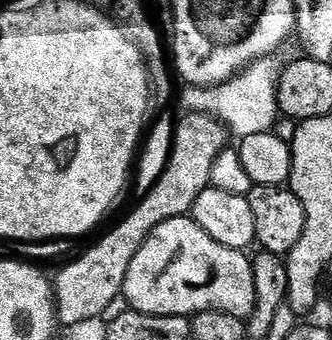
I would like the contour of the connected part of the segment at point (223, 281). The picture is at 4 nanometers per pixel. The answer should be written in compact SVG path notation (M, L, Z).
M193 216L173 217L160 227L136 251L132 267L122 284L122 291L131 310L146 313L148 316L184 316L192 318L202 312L227 313L241 319L249 318L256 307L256 283L252 275L252 261L241 249L224 247L212 239L194 221Z

